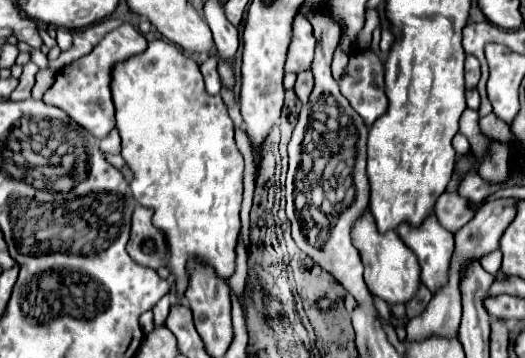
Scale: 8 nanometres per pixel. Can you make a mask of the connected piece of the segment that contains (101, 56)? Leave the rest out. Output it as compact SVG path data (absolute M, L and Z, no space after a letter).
M123 23L121 27L105 35L105 39L101 39L101 43L97 43L97 47L93 47L89 55L83 55L81 59L77 59L77 63L69 63L69 67L63 67L55 75L55 83L43 95L43 101L47 105L63 109L75 123L79 123L81 127L103 139L115 127L115 109L109 89L111 65L119 59L127 59L131 55L145 51L145 47L147 39L139 31L135 31L129 23Z

